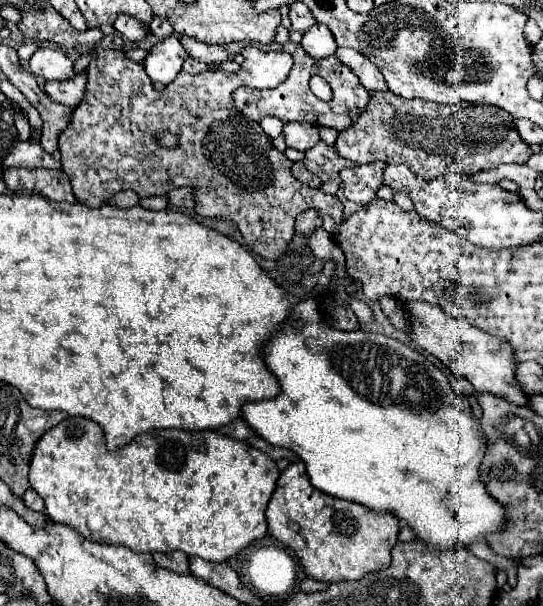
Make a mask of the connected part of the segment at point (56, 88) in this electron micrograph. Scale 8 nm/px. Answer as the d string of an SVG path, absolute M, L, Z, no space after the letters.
M80 72L76 74L72 80L68 82L56 82L56 80L50 80L44 84L44 92L48 96L52 96L56 102L64 104L64 106L70 106L70 108L76 108L80 104L80 100L84 98L84 90L86 90L86 82L88 82L88 76L86 72Z

